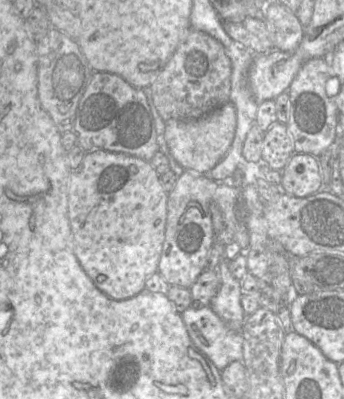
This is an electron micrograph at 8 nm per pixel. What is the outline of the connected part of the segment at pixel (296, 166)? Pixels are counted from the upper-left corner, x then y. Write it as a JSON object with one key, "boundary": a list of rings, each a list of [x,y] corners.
{"boundary":[[[294,153],[282,170],[282,192],[304,198],[322,190],[323,181],[318,158],[307,153]]]}

